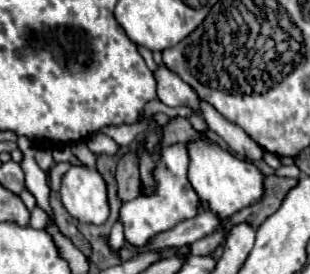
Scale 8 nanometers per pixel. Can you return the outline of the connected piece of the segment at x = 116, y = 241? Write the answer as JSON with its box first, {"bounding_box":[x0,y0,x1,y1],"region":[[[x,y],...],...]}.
{"bounding_box":[109,219,125,249],"region":[[[117,219],[113,223],[113,227],[111,227],[111,233],[109,233],[109,245],[115,247],[115,249],[121,249],[123,241],[125,241],[125,237],[123,237],[123,223],[121,223],[121,219]]]}

